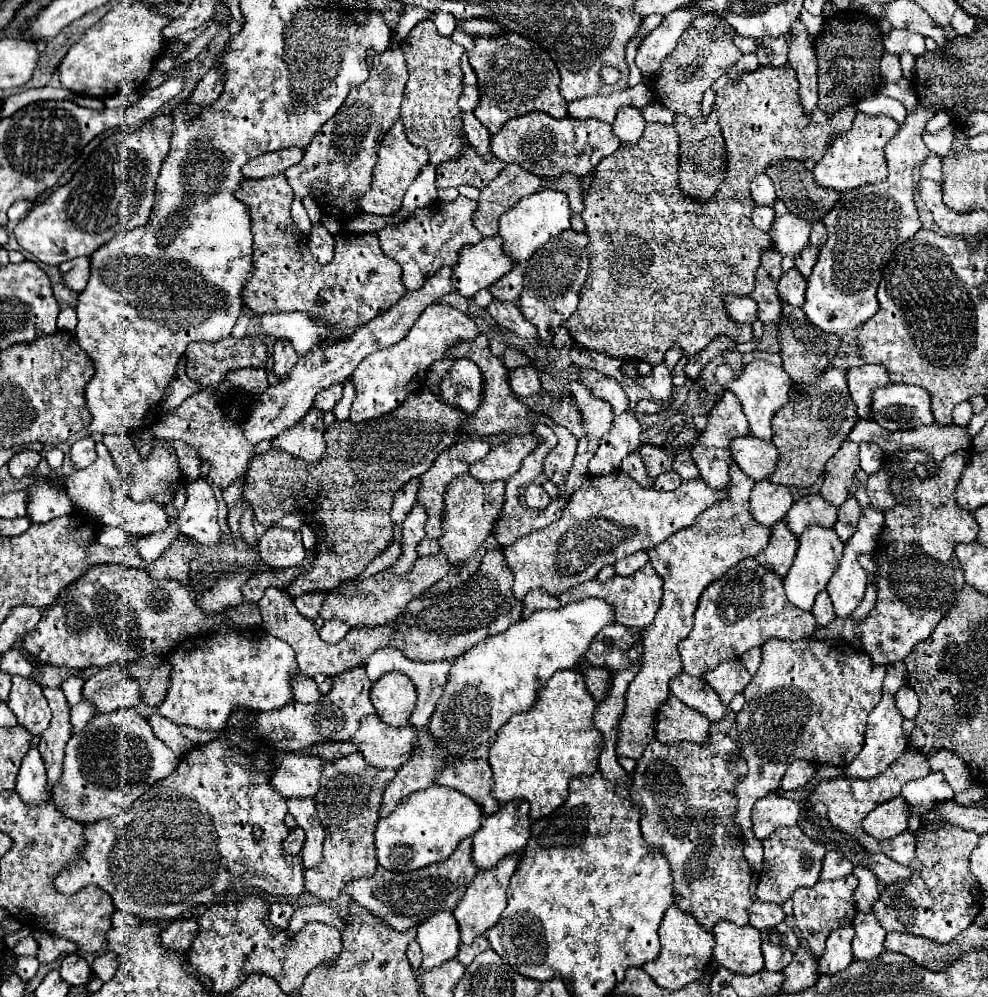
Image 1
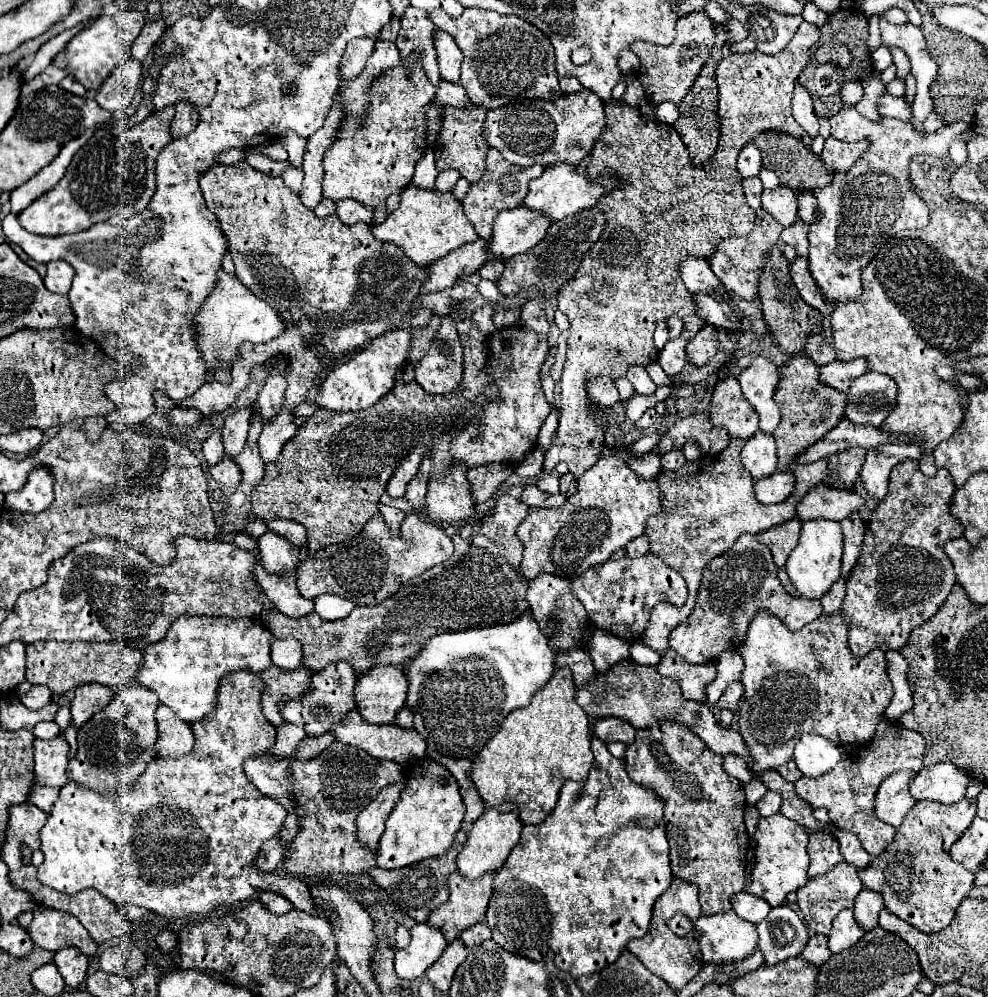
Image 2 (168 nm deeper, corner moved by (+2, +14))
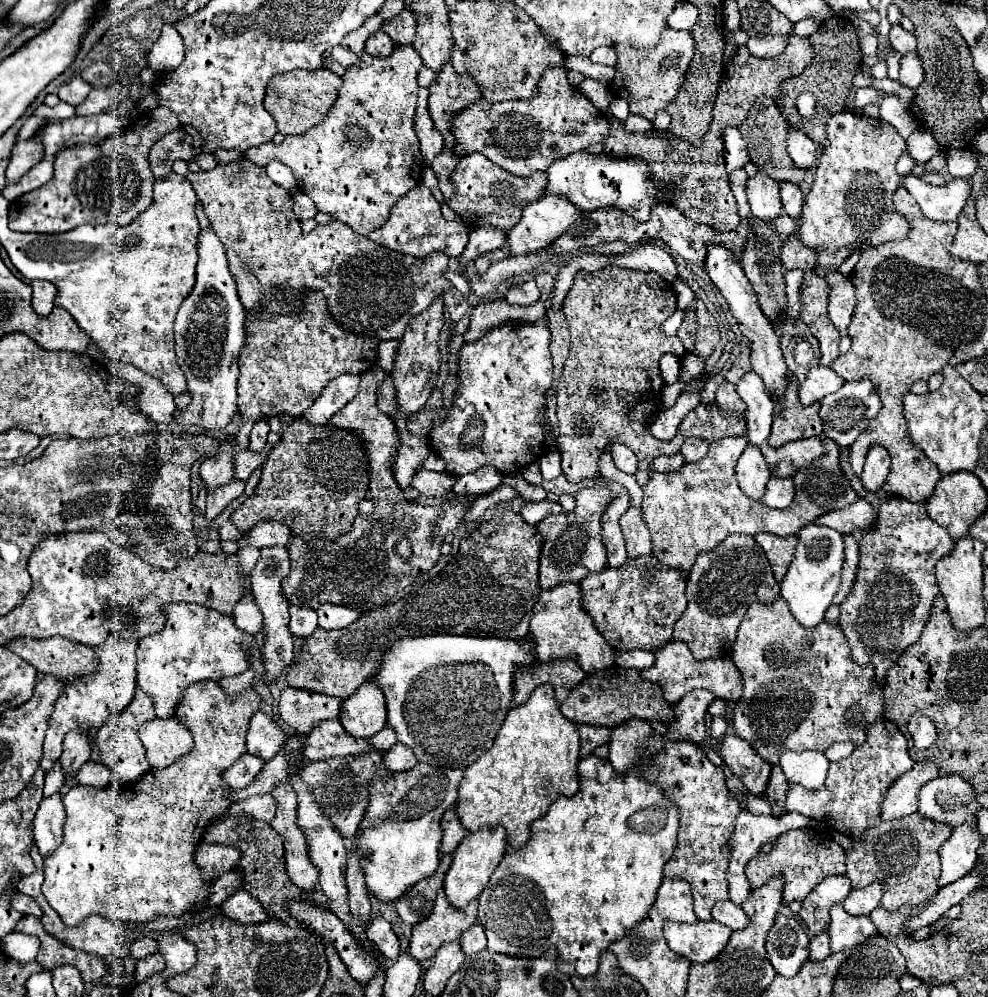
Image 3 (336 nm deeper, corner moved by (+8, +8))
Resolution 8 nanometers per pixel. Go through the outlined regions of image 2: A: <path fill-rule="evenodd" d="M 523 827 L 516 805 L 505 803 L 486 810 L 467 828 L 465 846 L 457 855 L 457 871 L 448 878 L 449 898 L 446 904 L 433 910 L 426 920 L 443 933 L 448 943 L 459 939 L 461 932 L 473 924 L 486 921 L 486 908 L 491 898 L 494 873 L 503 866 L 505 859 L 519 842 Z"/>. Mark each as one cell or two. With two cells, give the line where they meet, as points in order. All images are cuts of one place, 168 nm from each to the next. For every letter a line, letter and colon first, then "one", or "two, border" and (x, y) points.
A: two, border (456, 872), (468, 881), (472, 881), (485, 873), (493, 873)

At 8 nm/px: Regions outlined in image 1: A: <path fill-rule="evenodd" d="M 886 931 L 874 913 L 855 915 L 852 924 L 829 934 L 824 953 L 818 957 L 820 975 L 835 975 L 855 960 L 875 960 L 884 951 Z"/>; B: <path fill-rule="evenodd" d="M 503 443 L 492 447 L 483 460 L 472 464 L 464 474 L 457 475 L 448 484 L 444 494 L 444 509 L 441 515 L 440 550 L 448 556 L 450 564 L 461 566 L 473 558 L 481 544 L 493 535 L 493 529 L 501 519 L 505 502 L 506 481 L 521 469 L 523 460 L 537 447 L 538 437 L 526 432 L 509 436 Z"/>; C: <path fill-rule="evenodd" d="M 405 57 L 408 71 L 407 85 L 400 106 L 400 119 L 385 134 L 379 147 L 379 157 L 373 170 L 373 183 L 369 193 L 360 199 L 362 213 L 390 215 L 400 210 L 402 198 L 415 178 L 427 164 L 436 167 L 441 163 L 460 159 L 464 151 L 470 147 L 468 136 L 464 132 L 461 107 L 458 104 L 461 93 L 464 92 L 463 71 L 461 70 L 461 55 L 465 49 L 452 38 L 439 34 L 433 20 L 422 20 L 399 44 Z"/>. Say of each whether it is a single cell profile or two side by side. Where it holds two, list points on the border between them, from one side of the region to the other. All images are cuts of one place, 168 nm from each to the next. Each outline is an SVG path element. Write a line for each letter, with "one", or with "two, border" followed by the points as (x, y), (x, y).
A: two, border (852, 924), (853, 937), (850, 941), (850, 949), (854, 958)
B: two, border (467, 471), (481, 481), (492, 481), (494, 479), (503, 479), (505, 481)
C: two, border (400, 118), (404, 134), (415, 145), (426, 149), (430, 163)

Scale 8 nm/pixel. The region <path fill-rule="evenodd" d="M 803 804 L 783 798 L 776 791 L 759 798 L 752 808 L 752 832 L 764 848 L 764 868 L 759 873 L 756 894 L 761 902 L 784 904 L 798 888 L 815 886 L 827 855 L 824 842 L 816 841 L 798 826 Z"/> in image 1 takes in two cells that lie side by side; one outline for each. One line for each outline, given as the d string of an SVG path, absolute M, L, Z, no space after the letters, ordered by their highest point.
M776 791L759 798L752 808L752 832L757 840L768 839L777 829L798 825L803 804L783 798Z
M801 826L782 827L762 840L764 868L759 873L756 894L761 902L784 904L798 888L815 886L820 880L823 860L827 855L824 842L816 841Z

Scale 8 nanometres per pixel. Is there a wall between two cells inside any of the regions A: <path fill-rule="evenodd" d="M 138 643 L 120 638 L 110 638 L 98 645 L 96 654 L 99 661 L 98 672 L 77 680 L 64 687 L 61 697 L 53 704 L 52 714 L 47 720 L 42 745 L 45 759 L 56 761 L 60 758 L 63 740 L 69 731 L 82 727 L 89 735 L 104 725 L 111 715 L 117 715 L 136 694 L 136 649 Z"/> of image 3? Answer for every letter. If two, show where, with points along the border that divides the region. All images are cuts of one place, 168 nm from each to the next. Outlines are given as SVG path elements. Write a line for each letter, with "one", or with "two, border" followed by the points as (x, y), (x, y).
A: one

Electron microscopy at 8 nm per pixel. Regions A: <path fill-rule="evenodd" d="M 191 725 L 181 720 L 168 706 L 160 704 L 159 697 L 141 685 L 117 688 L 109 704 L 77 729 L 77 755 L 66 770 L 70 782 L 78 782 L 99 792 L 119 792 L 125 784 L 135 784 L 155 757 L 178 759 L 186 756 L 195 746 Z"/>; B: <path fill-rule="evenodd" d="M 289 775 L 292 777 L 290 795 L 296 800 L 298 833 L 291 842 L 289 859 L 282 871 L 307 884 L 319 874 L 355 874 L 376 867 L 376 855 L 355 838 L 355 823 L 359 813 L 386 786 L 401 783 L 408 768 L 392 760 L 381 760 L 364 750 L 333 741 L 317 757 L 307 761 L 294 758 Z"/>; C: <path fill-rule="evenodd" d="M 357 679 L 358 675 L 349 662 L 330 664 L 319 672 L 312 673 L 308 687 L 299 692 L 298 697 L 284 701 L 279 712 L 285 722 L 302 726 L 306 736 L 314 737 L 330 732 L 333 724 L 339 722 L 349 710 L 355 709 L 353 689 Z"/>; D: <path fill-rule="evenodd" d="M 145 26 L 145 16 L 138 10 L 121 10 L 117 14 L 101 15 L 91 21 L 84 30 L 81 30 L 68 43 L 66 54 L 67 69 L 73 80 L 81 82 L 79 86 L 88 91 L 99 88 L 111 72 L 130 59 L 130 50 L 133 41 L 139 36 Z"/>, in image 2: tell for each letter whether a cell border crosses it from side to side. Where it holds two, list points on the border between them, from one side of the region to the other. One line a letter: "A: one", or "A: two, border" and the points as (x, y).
A: two, border (160, 704), (154, 713), (156, 732), (158, 734), (154, 741), (156, 756)
B: one
C: one
D: one

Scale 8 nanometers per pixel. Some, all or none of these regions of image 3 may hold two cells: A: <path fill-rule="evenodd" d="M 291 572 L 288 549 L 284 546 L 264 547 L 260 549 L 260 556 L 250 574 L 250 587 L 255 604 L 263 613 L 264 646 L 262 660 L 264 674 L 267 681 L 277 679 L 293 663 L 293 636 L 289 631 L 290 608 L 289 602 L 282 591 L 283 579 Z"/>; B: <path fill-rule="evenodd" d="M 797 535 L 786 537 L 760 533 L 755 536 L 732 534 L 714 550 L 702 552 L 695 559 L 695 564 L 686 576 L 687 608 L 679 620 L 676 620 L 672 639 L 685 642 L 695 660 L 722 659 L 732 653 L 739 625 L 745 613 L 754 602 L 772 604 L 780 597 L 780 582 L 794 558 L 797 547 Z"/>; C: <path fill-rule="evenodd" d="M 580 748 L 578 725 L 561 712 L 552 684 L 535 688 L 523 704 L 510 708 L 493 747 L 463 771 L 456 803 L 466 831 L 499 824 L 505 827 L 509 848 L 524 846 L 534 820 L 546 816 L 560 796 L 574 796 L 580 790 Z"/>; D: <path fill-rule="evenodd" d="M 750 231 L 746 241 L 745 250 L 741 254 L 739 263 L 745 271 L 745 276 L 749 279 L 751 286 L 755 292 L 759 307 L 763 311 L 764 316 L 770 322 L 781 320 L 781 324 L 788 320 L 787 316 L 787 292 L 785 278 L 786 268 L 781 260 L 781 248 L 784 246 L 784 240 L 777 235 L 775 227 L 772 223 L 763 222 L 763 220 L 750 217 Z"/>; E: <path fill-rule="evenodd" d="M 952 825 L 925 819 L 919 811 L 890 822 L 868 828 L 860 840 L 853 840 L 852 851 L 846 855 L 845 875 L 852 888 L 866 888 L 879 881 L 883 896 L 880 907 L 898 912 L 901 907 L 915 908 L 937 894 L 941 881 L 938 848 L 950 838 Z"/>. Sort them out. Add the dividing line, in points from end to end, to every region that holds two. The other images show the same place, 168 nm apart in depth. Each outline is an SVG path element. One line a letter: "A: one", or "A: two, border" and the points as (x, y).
A: one
B: two, border (754, 536), (754, 540), (766, 556), (774, 578), (779, 583)
C: one
D: one
E: one

